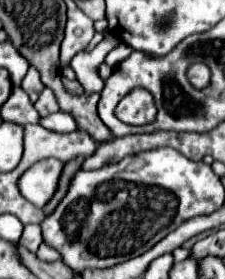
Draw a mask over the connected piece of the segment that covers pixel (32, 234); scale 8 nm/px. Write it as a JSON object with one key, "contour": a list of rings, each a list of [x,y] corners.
{"contour":[[[24,225],[24,233],[18,241],[20,247],[26,247],[30,253],[36,253],[36,249],[42,243],[42,235],[40,235],[40,225]]]}

